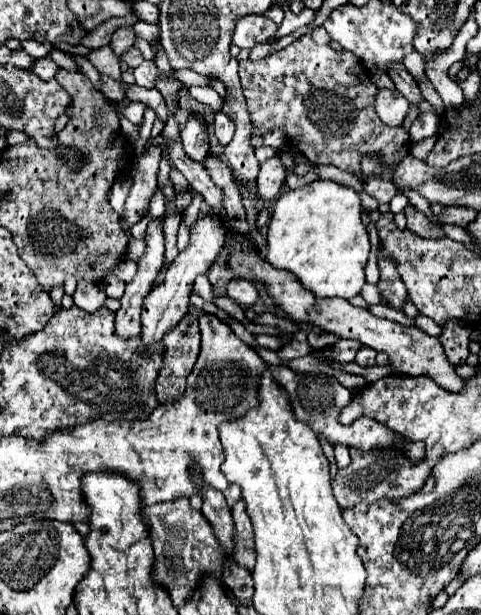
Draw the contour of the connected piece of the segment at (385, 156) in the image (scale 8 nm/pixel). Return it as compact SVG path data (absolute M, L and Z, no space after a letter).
M315 28L313 36L301 36L287 48L259 60L259 62L239 62L239 78L243 86L243 94L247 98L253 134L261 136L267 130L285 130L287 138L293 146L301 144L301 154L307 156L313 164L333 164L341 170L349 170L357 174L361 168L361 156L381 156L381 160L389 160L395 164L403 160L409 152L409 136L407 132L397 126L391 128L383 124L375 114L375 94L377 86L365 74L361 60L357 60L351 52L335 52L329 48L329 34L323 28Z

